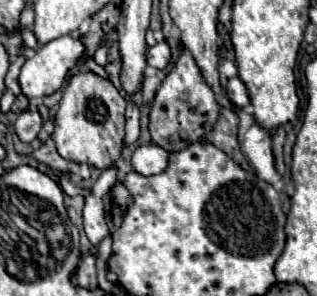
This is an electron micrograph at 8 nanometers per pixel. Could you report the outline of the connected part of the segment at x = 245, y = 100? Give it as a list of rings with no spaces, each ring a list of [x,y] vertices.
[[[237,77],[227,79],[227,83],[225,83],[225,93],[227,93],[227,97],[229,97],[229,101],[231,101],[233,105],[237,105],[237,107],[249,105],[249,93],[247,93],[243,81],[237,79]]]

